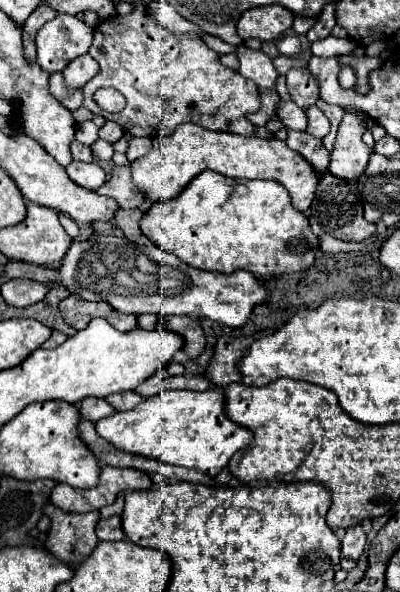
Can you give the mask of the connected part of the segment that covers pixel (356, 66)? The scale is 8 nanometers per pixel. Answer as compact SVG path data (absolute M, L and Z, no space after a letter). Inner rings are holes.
M344 54L344 56L338 56L338 62L340 66L350 66L354 72L356 72L356 92L358 94L364 94L368 90L368 80L366 76L374 70L374 68L380 68L382 60L380 56L352 56L352 54Z

